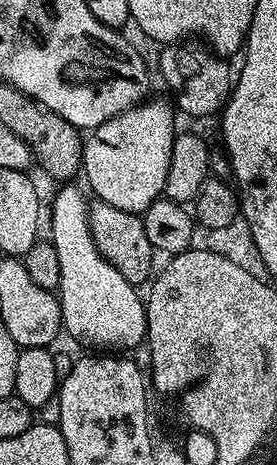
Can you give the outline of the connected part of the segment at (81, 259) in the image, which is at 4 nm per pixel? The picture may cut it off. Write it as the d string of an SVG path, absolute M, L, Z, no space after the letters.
M73 185L60 186L60 191L56 193L55 200L51 203L51 235L49 235L49 241L57 249L57 257L61 260L61 281L59 282L57 298L59 301L59 308L63 314L62 330L66 332L66 334L68 331L77 342L84 343L84 345L87 346L87 349L95 349L91 347L104 347L102 350L107 353L127 353L129 352L127 350L129 350L130 347L135 347L138 343L140 346L147 338L147 308L141 295L138 295L139 291L137 290L137 287L127 281L95 247L93 233L90 231L89 200L87 201L86 197L83 196L77 188L71 186Z

